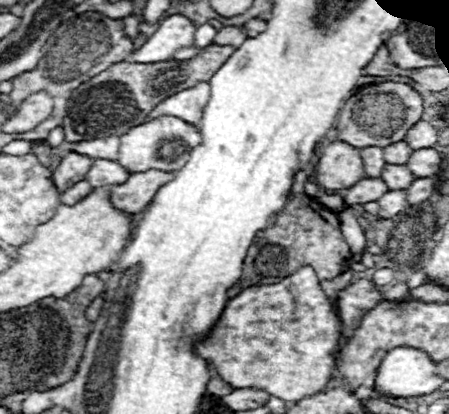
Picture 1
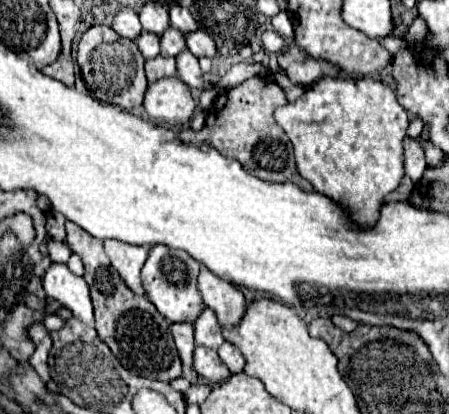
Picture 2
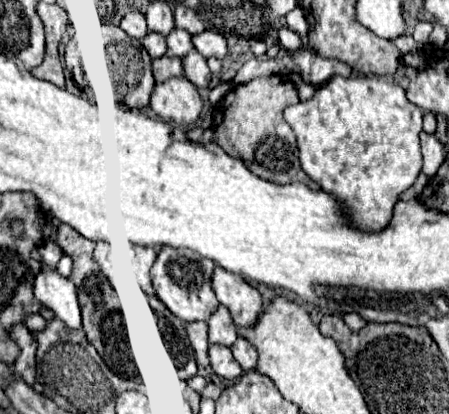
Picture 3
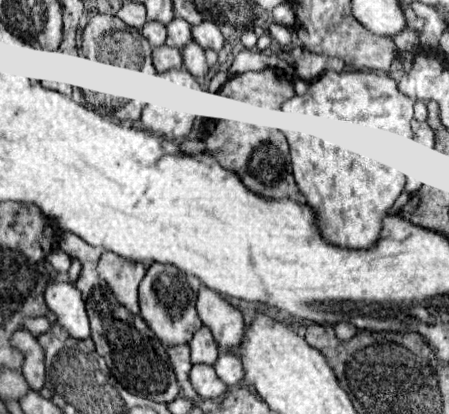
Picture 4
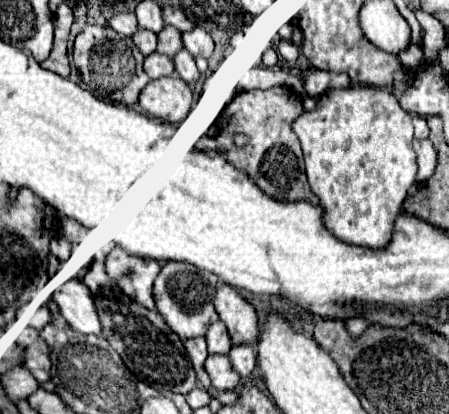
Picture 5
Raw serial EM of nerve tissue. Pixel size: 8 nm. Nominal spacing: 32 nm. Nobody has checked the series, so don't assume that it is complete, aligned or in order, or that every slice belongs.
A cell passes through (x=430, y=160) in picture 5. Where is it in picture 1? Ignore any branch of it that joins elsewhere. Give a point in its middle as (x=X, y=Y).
(x=250, y=399)

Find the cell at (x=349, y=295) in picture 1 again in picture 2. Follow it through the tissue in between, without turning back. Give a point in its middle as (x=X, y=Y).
(x=303, y=71)

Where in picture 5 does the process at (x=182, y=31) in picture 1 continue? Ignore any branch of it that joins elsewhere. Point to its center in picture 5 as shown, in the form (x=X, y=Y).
(x=73, y=295)

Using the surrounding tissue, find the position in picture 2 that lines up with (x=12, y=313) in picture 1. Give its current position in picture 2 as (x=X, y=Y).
(x=359, y=403)

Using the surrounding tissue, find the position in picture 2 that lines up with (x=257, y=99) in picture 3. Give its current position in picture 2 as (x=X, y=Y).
(x=249, y=101)

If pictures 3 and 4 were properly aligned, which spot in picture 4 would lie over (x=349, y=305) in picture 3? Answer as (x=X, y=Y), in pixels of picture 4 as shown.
(x=336, y=316)

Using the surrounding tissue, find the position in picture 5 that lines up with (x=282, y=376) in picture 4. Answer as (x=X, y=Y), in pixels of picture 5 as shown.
(x=288, y=373)

